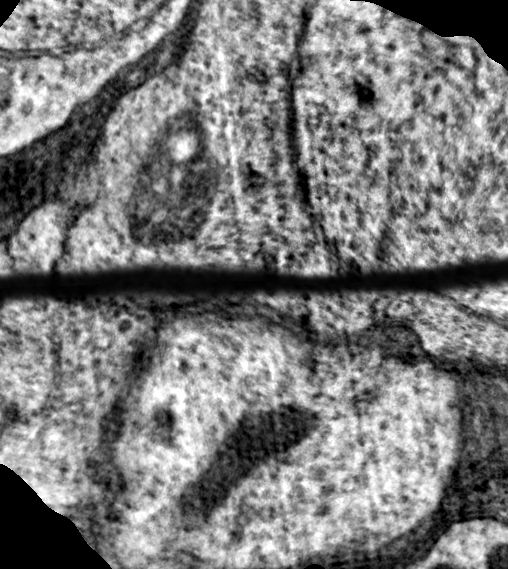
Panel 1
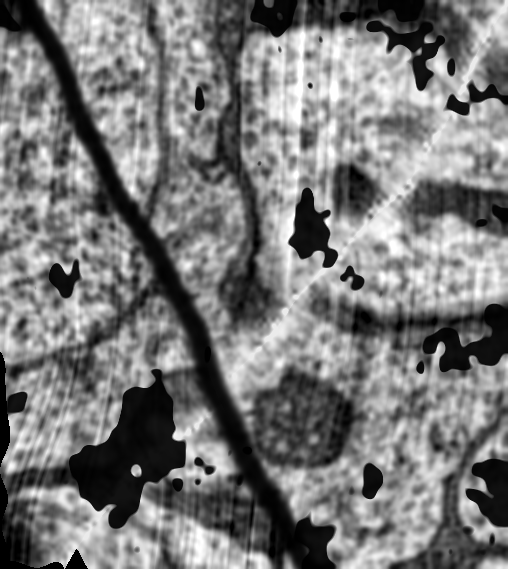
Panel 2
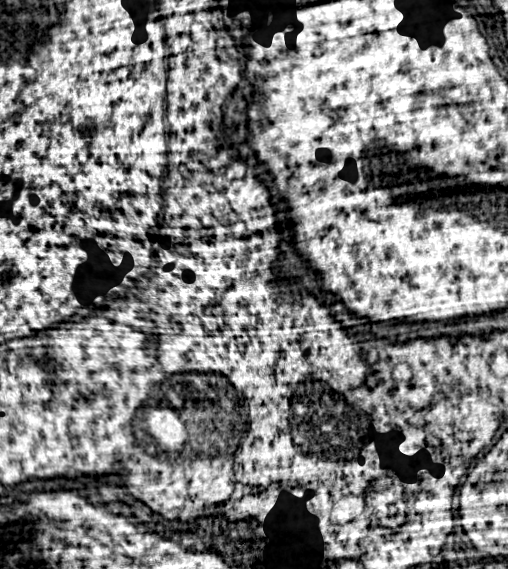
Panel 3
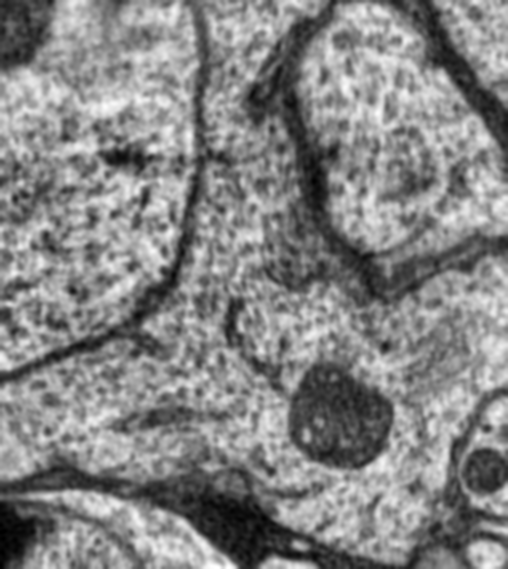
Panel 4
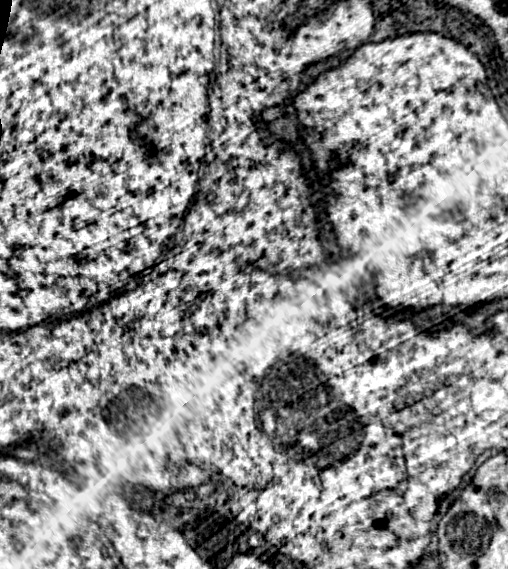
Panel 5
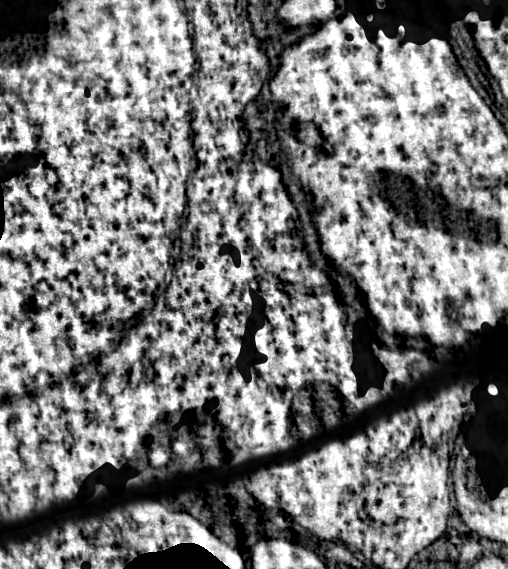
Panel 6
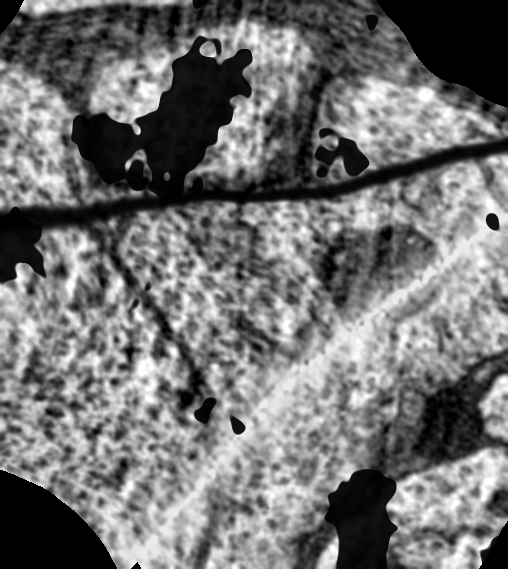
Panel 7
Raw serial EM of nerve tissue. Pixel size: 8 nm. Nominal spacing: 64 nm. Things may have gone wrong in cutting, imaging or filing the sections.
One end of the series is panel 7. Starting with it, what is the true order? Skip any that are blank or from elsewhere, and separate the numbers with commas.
7, 4, 5, 6, 1, 3, 2

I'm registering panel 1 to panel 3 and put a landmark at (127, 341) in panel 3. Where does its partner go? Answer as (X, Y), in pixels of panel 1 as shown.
(259, 156)

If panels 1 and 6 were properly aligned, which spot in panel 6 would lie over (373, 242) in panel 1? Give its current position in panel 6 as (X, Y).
(131, 232)

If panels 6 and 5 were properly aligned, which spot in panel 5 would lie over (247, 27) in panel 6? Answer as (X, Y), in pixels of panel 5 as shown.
(272, 40)

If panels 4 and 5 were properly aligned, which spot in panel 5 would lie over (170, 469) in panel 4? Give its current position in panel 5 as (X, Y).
(157, 470)

